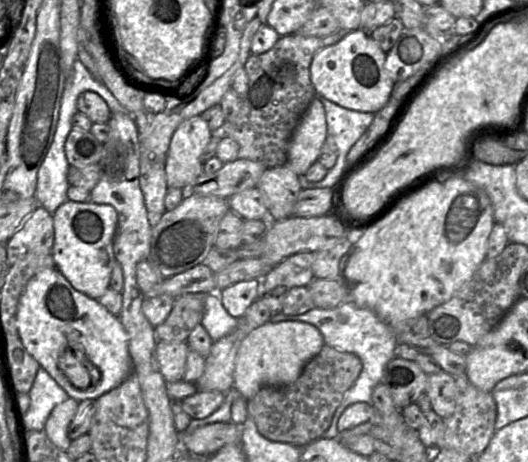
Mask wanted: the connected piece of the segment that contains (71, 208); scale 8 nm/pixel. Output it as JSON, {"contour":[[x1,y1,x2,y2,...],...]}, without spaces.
{"contour":[[66,200,53,213,55,266,76,290,96,300,109,288,116,261,113,244,117,223,118,214,113,206,92,201]]}

